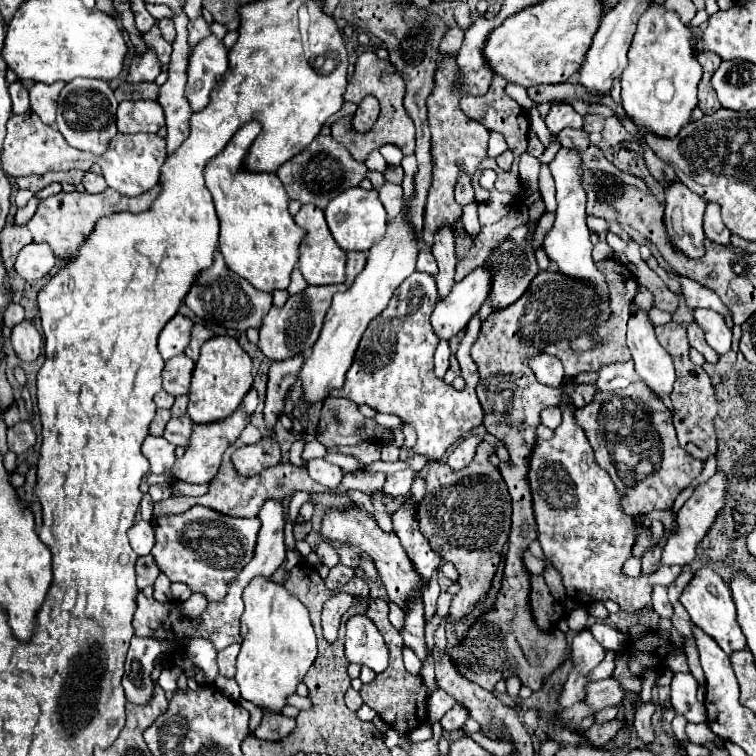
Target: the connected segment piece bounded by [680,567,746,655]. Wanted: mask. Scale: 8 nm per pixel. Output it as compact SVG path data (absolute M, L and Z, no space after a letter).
M702 567L694 573L692 581L686 585L686 589L680 595L680 603L690 613L694 625L700 627L704 633L708 633L728 655L732 651L746 647L746 637L742 635L738 621L736 621L736 607L734 607L730 589L724 583L724 579L718 573L714 573L710 567Z

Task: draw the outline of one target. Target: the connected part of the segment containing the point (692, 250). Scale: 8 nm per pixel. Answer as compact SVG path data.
M670 183L666 187L666 211L664 223L668 239L684 251L688 257L704 255L704 231L702 217L706 209L706 199L694 195L684 183Z

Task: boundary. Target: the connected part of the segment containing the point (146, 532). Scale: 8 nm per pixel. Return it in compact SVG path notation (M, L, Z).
M138 521L128 529L128 537L130 537L130 545L132 549L142 557L148 555L154 547L154 529L152 523L148 521Z

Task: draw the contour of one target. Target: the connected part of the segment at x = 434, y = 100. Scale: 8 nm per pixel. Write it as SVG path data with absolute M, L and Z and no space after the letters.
M452 57L444 59L436 71L436 87L428 97L428 123L432 131L432 161L434 161L434 177L432 177L432 187L428 193L426 213L424 213L424 243L428 247L432 247L434 231L442 223L448 223L450 227L454 227L454 221L462 215L462 207L454 201L454 185L458 181L460 167L472 177L474 167L488 157L486 155L488 129L482 123L466 117L458 107L460 95L452 93L456 73L458 73L456 59Z

